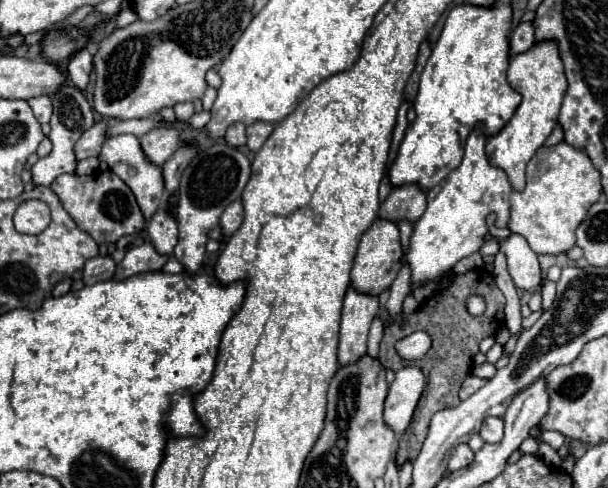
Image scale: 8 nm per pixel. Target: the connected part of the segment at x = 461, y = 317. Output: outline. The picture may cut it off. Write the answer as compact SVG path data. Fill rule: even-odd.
M473 269L473 271L467 271L463 275L455 275L453 283L443 289L441 293L437 293L433 297L433 303L431 305L419 305L417 311L413 313L399 313L395 317L387 317L385 321L385 335L381 339L381 349L379 349L379 359L383 363L385 369L393 369L393 371L399 371L403 369L407 363L397 355L395 351L395 343L413 333L413 331L425 331L431 335L433 339L433 345L429 349L429 353L417 361L417 367L425 373L427 377L427 389L425 389L425 395L423 395L423 401L421 405L417 407L415 411L415 417L405 433L405 449L397 451L397 463L401 465L405 459L411 459L415 461L419 451L421 451L421 445L427 437L427 429L429 429L429 421L433 417L435 411L441 411L441 409L447 409L447 407L457 407L461 403L459 399L459 389L461 389L461 383L465 381L465 377L471 373L471 367L473 367L473 355L479 351L479 343L483 337L487 335L495 335L503 325L505 325L505 295L499 291L499 287L495 285L495 279L489 271L485 269ZM469 295L481 295L485 297L485 303L487 303L487 311L481 315L481 317L469 317L467 309L465 309L465 297Z

